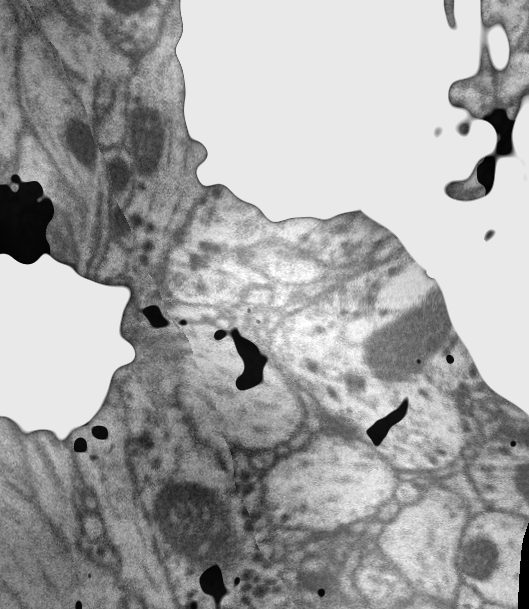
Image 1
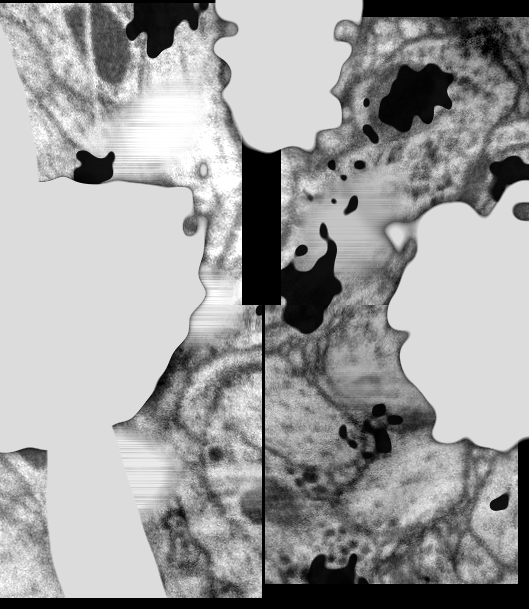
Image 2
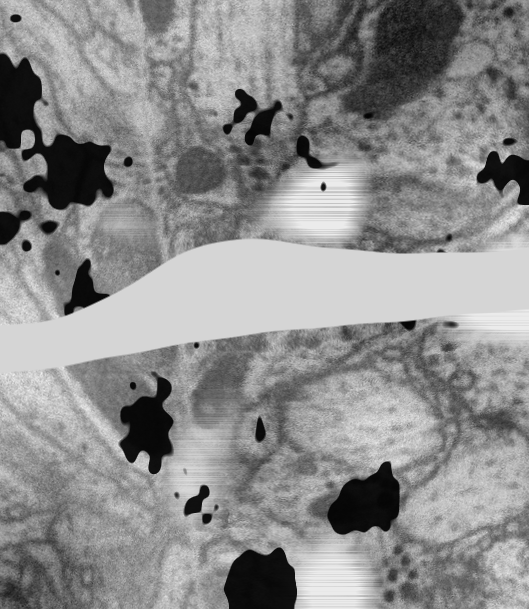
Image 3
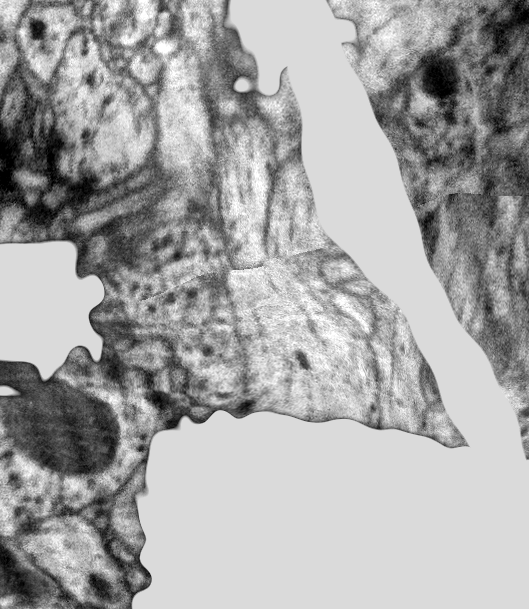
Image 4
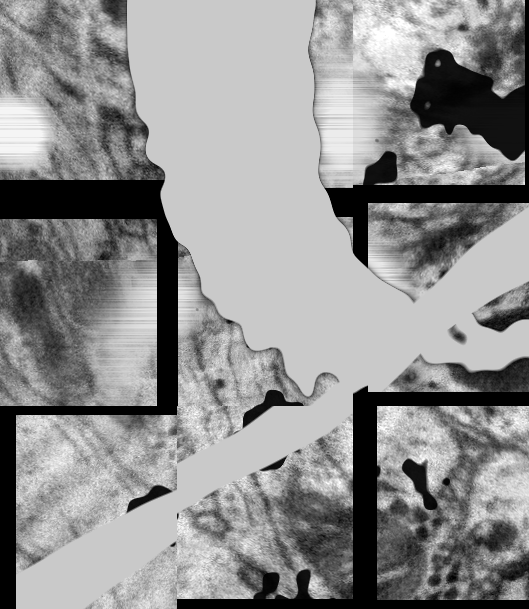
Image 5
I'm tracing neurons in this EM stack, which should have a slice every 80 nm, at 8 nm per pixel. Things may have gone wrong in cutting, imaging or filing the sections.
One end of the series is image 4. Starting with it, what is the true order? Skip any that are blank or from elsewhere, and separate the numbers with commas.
4, 5, 1, 2, 3

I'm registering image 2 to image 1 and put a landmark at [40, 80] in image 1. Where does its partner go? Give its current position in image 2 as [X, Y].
[42, 139]

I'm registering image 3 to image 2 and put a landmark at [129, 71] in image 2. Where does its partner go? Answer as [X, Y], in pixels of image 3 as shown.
[180, 31]

